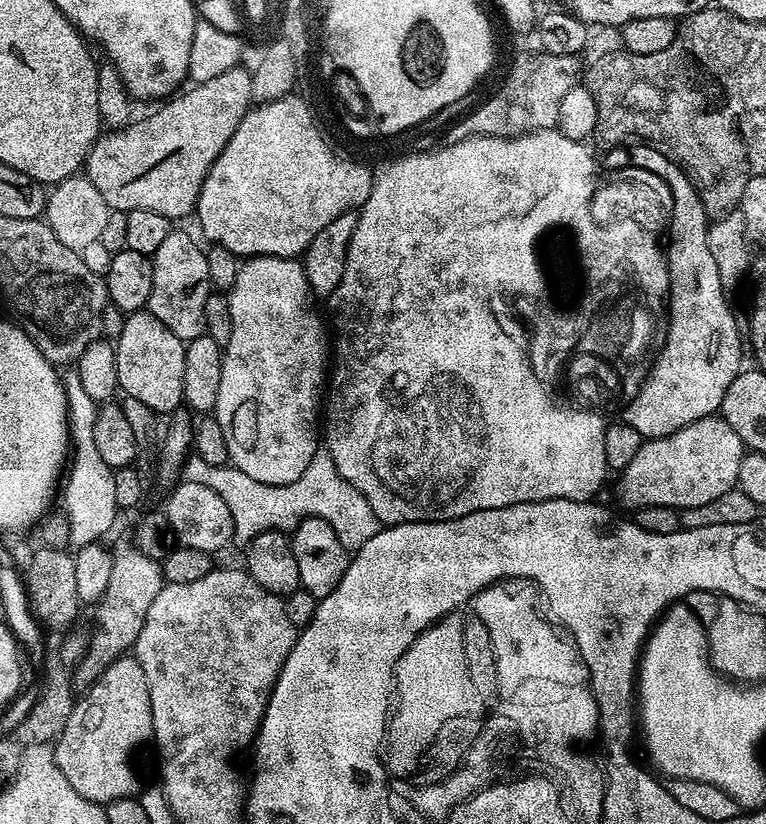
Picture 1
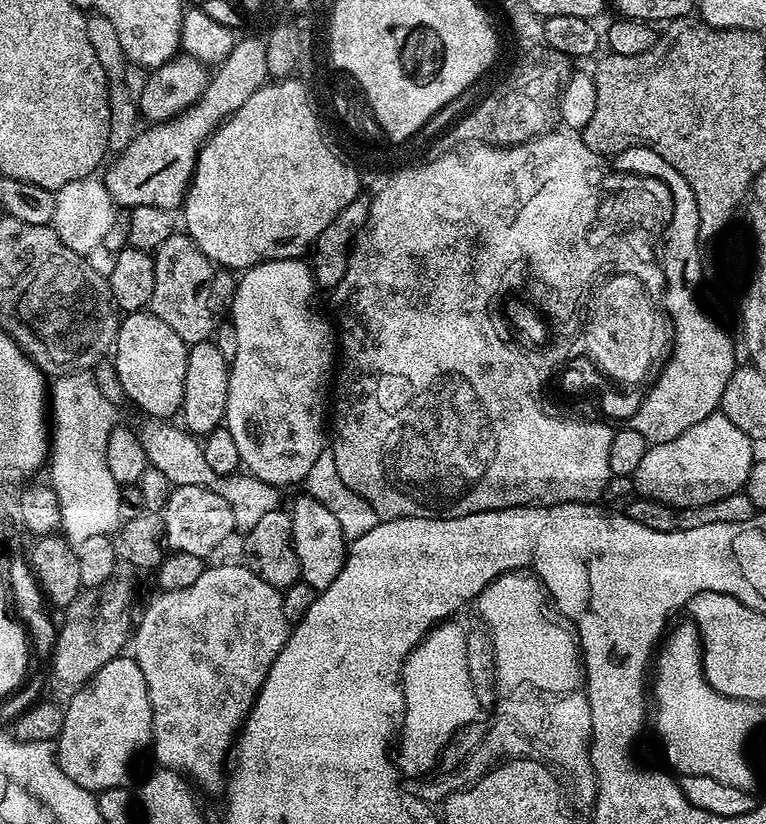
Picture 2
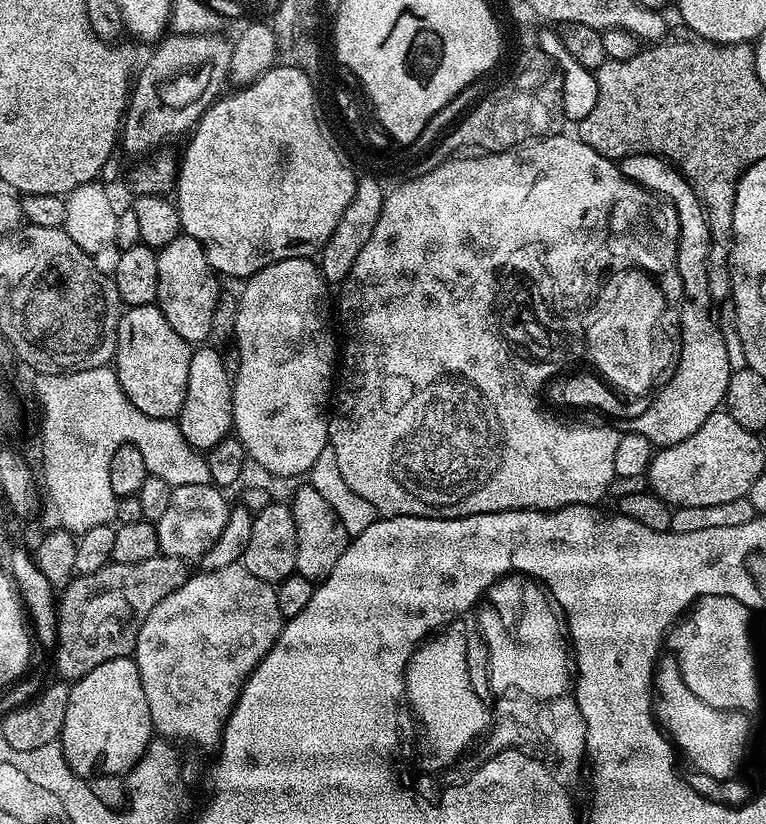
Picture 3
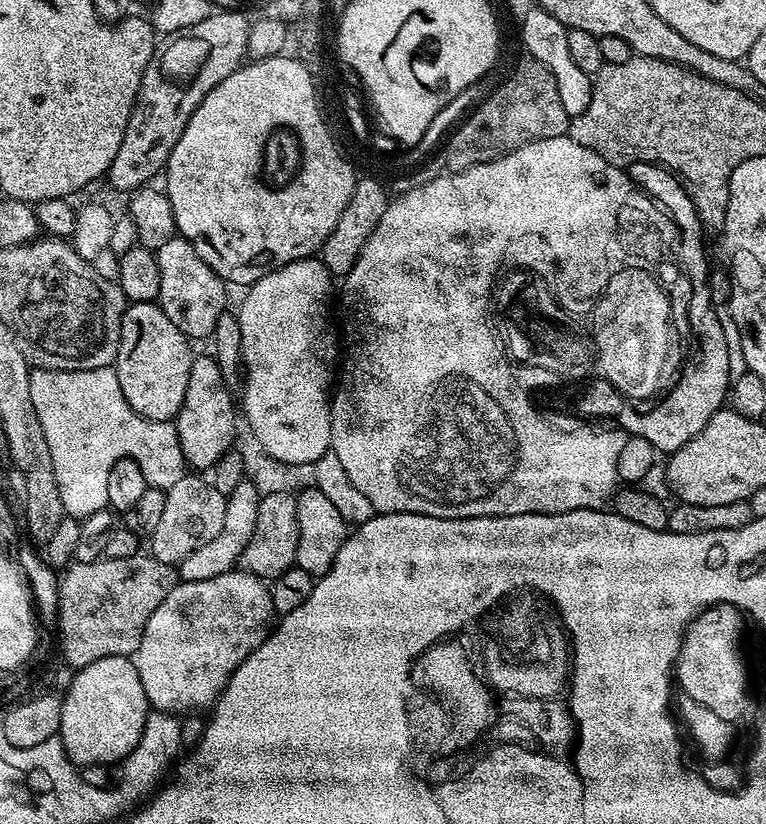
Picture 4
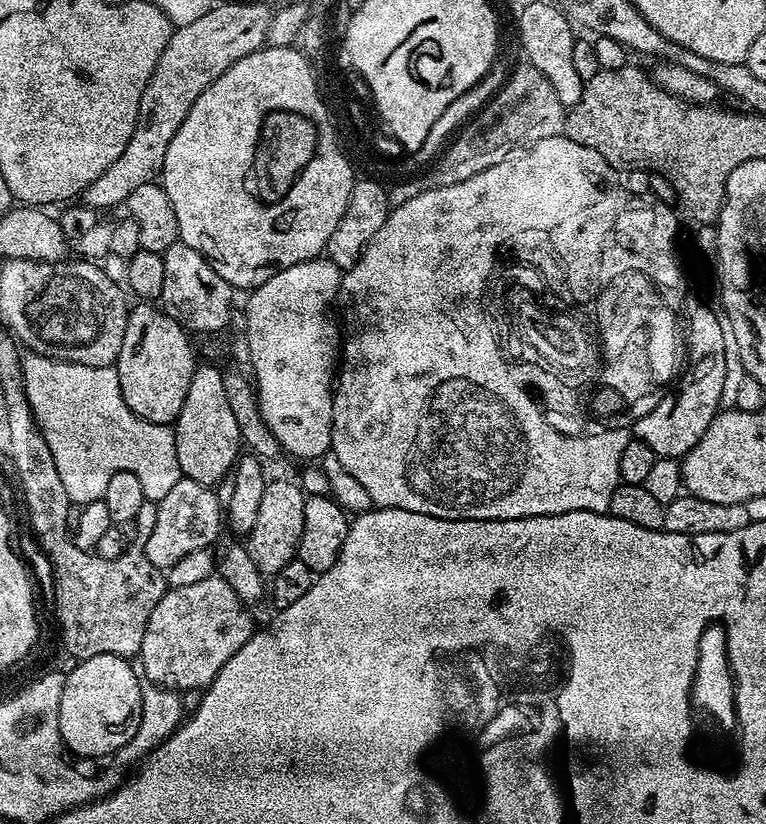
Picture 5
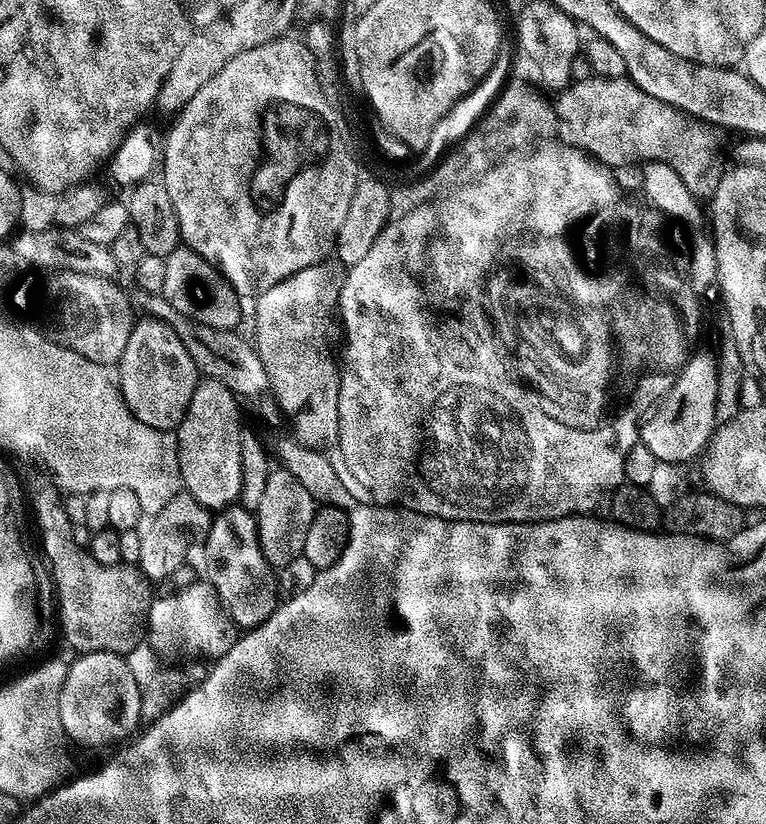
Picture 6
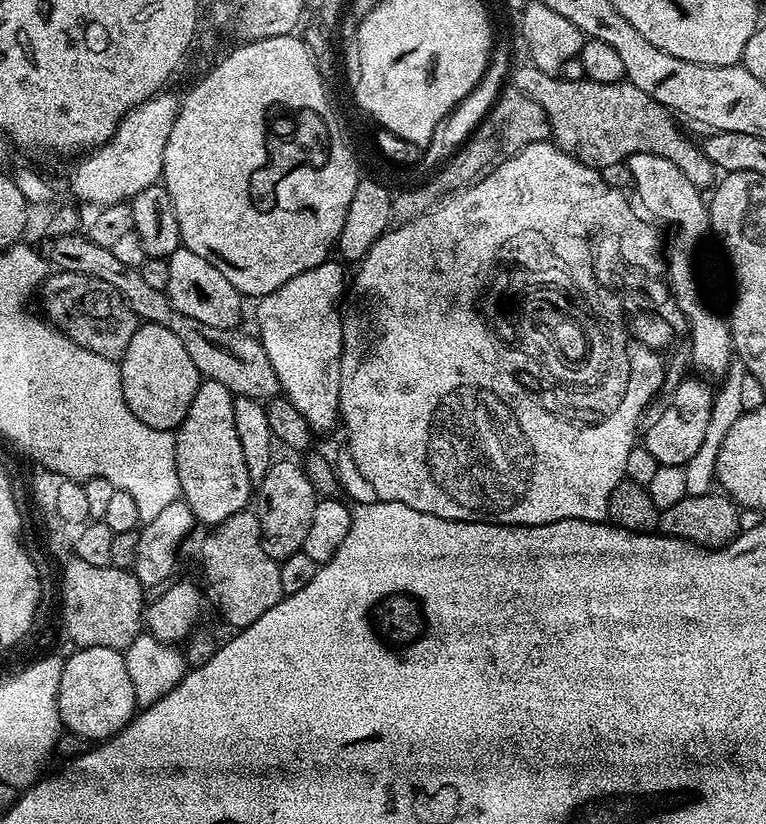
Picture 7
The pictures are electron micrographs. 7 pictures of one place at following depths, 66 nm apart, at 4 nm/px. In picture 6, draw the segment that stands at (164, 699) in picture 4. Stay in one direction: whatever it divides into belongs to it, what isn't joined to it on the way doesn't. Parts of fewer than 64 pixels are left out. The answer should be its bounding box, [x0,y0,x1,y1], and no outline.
[146,582,238,662]

